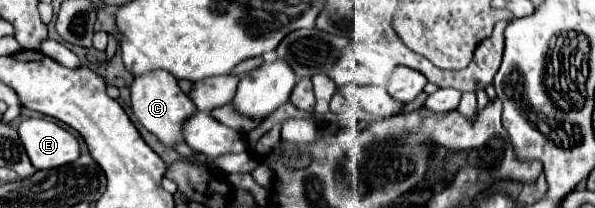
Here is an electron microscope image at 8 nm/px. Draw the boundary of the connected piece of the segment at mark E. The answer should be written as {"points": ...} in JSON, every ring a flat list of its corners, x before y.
{"points":[[25,118,17,132,37,170,57,168,79,158,77,138,47,118]]}

